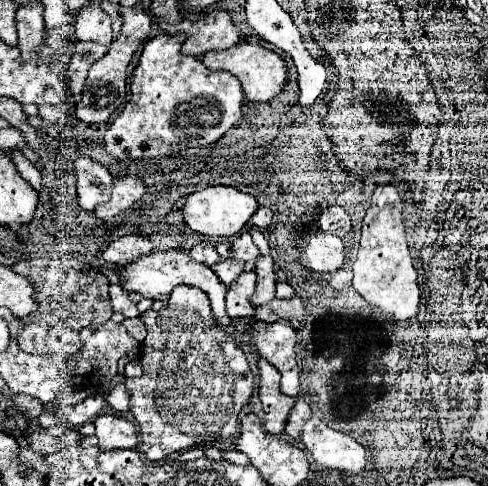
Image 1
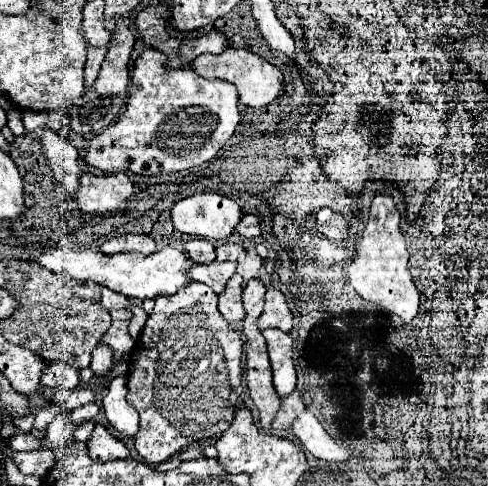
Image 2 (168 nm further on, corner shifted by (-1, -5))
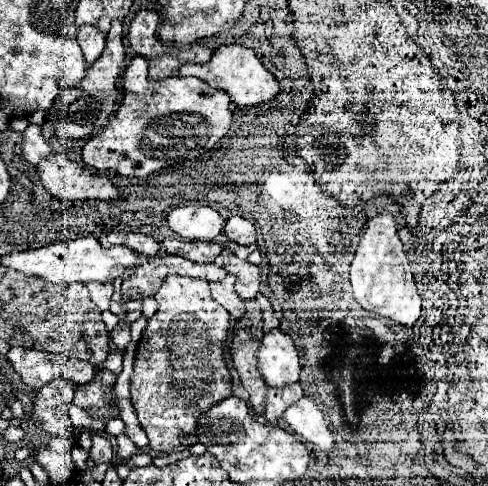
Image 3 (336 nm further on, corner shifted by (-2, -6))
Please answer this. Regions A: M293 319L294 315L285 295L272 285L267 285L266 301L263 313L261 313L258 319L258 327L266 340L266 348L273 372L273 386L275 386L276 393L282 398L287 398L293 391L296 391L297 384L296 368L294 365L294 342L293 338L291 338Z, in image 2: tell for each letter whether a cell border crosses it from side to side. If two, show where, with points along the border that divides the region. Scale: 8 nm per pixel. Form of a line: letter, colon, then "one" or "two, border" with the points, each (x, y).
A: two, border (263, 332), (266, 328), (274, 326), (290, 333)

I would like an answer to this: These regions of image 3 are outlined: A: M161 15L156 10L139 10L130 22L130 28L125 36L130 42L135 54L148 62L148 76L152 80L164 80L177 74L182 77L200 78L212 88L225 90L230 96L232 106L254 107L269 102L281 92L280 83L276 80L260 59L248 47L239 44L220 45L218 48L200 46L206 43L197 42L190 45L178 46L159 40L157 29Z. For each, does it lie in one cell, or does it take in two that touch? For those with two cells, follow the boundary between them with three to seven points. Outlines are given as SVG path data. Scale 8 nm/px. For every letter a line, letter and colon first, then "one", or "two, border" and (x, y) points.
A: two, border (213, 48), (211, 55), (206, 61), (202, 63), (184, 63), (176, 73)

